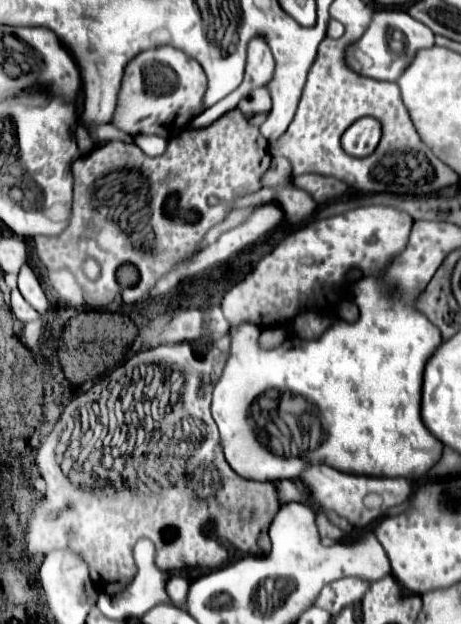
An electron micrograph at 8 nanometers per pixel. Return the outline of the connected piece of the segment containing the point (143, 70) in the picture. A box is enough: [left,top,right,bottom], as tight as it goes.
[111,46,207,138]

